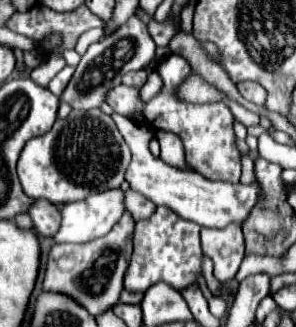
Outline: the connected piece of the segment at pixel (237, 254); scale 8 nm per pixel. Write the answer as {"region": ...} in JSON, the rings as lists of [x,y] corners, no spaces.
{"region":[[[239,225],[224,229],[202,227],[202,251],[214,261],[214,277],[222,283],[234,279],[244,259],[244,237]]]}

